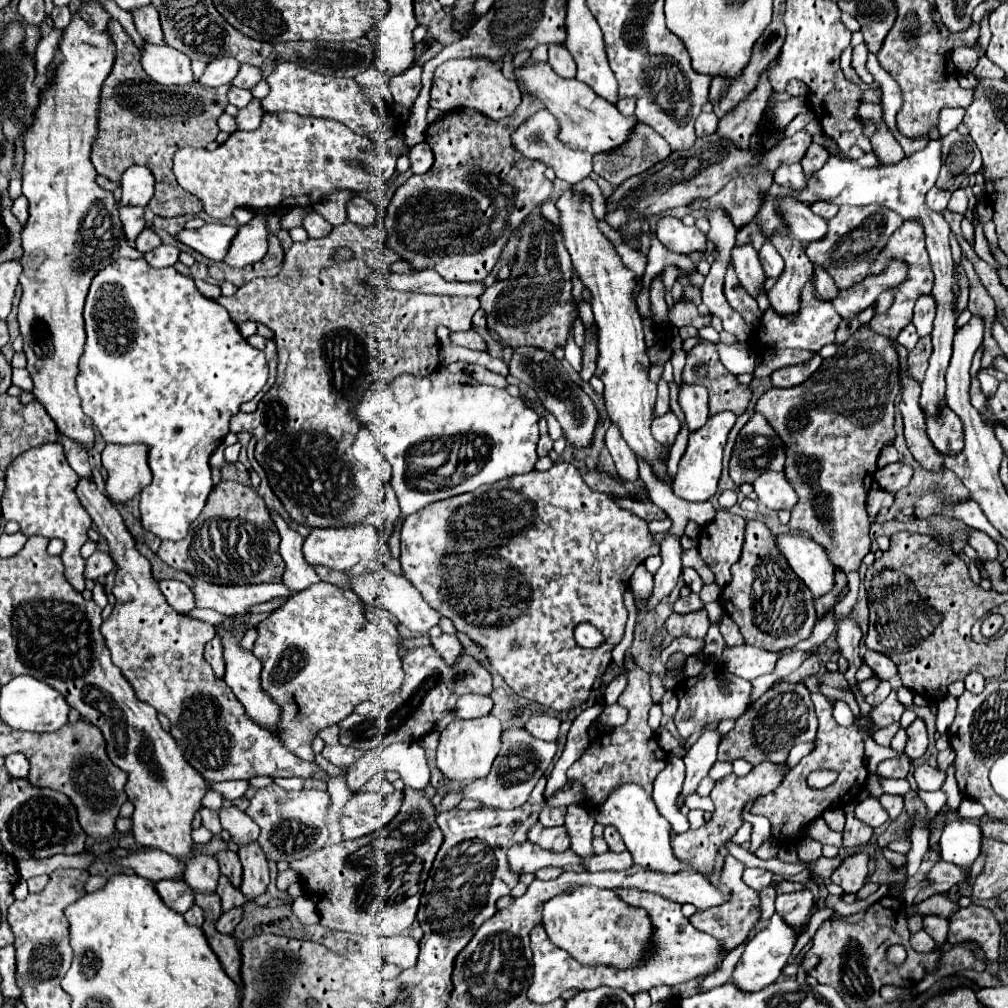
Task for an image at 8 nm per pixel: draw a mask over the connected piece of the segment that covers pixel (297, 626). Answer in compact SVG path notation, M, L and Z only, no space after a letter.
M320 581L288 597L282 607L272 611L270 617L258 623L256 631L258 639L254 643L254 655L262 661L262 687L282 707L280 727L284 731L278 735L278 739L294 755L310 763L314 761L312 739L316 737L318 729L342 721L362 701L396 693L406 677L398 657L398 641L366 619L364 603L354 591L340 589L332 583Z

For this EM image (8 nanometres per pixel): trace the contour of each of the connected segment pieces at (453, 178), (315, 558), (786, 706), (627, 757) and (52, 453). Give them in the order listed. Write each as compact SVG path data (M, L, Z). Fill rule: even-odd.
M522 93L520 111L516 111L512 119L500 119L500 123L496 123L480 115L480 111L460 109L446 113L440 125L426 129L426 141L432 147L436 161L430 171L412 175L398 187L390 207L382 213L380 225L388 235L388 247L418 271L434 269L448 281L484 281L500 259L510 235L536 207L550 199L554 189L554 183L544 175L546 165L538 159L520 155L510 141L510 133L526 115L536 111L540 111L540 103Z
M372 525L312 529L304 539L304 557L310 565L326 565L336 571L350 571L358 563L358 553L372 549L382 539L384 529Z
M802 683L774 685L736 721L734 729L726 735L726 743L720 743L718 747L718 761L744 759L752 765L758 765L762 761L784 763L796 743L814 741L816 727L818 721L810 701L810 691Z
M630 661L626 665L628 673L628 687L618 699L618 705L628 709L628 721L622 727L612 729L610 733L598 735L584 755L568 769L568 783L582 783L584 787L584 801L590 807L600 807L608 795L624 785L624 783L636 783L644 787L648 795L652 795L652 783L656 775L666 767L668 753L660 749L660 745L654 739L654 731L648 725L648 709L652 707L650 699L650 675L636 669Z
M48 443L44 447L26 451L24 455L16 457L6 471L6 489L2 495L2 517L4 521L16 521L20 525L20 531L26 537L42 535L48 539L54 537L62 539L66 543L66 549L62 551L66 579L76 591L84 591L86 561L80 557L78 551L82 543L88 539L86 531L90 529L92 521L88 519L88 513L76 499L74 493L76 479L78 475L68 465L60 443Z

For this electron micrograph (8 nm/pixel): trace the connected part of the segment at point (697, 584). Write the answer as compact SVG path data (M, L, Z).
M684 567L682 569L682 577L684 577L684 581L686 581L686 585L694 591L694 593L700 593L700 589L702 589L702 579L700 579L700 575L692 569L692 567Z

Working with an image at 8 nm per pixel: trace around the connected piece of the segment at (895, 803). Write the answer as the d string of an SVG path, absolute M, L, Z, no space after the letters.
M886 795L880 798L880 803L888 811L890 820L894 821L904 808L904 799L899 795Z

